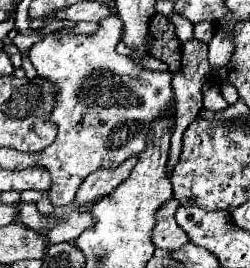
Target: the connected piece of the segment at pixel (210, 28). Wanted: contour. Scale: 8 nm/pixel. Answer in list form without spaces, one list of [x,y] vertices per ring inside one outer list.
[[[212,22],[194,24],[194,38],[198,38],[198,40],[204,42],[204,44],[208,44],[212,36],[214,36],[214,24],[212,24]]]

